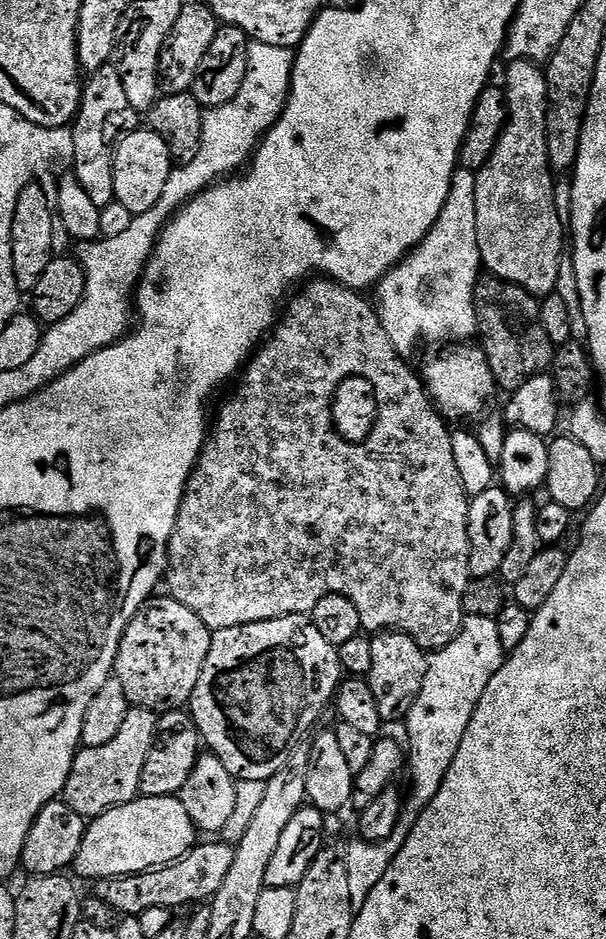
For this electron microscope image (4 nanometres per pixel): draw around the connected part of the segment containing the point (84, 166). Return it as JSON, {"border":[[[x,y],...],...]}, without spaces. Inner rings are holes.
{"border":[[[105,66],[97,72],[91,73],[83,85],[84,93],[80,99],[80,109],[72,132],[72,164],[74,175],[86,190],[90,202],[94,206],[105,208],[114,203],[114,162],[116,161],[116,147],[125,136],[137,131],[142,124],[141,113],[130,106],[126,98],[126,89],[122,87],[122,78],[118,78],[118,70],[114,66]]]}

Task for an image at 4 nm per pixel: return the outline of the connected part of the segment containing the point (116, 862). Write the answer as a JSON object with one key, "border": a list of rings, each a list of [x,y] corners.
{"border":[[[140,796],[128,804],[106,810],[85,827],[82,850],[78,850],[76,855],[74,872],[89,882],[149,872],[151,868],[180,860],[197,840],[198,830],[180,799]]]}

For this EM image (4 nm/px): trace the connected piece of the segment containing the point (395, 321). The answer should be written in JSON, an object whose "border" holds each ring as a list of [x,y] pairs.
{"border":[[[457,167],[452,176],[450,194],[446,198],[446,206],[442,206],[442,214],[438,214],[438,222],[422,238],[422,242],[412,252],[408,253],[399,264],[375,285],[376,300],[374,307],[380,314],[380,321],[386,330],[386,338],[394,342],[394,350],[405,358],[412,358],[416,347],[423,340],[429,340],[432,346],[448,346],[453,342],[468,342],[477,335],[476,307],[474,294],[476,282],[482,275],[480,251],[478,250],[478,214],[474,202],[476,189],[476,173]]]}

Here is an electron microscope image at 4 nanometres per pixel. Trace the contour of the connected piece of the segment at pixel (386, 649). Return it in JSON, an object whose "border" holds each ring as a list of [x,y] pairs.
{"border":[[[378,632],[371,637],[371,642],[374,659],[366,679],[370,690],[374,690],[374,699],[378,701],[378,714],[382,714],[385,722],[403,721],[410,714],[418,694],[422,694],[428,656],[425,649],[420,648],[418,642],[404,632]]]}

